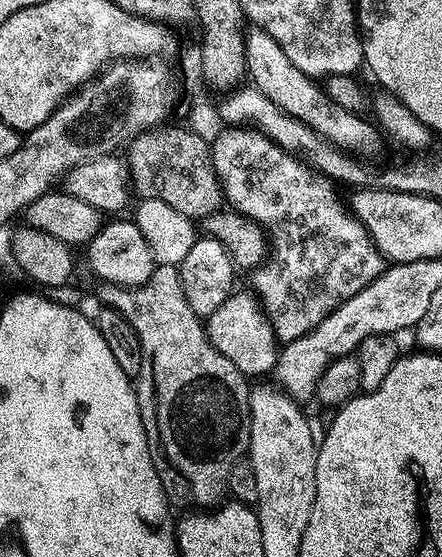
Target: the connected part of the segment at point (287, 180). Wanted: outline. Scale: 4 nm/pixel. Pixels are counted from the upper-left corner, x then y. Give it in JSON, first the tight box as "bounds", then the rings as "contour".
{"bounds":[211,126,387,342],"contour":[[[229,126],[224,130],[226,132],[219,133],[217,141],[214,139],[211,144],[213,150],[213,165],[217,167],[217,174],[221,177],[224,191],[227,193],[228,203],[230,200],[230,202],[233,203],[230,205],[232,205],[236,211],[257,221],[261,227],[268,230],[273,236],[274,234],[277,235],[277,244],[279,246],[277,250],[277,261],[275,261],[274,264],[271,264],[271,262],[266,263],[252,273],[254,284],[252,287],[268,304],[278,339],[283,342],[288,342],[299,338],[303,334],[307,334],[315,326],[319,326],[319,322],[323,322],[323,318],[327,318],[327,314],[331,314],[343,302],[347,302],[347,298],[359,294],[359,290],[363,290],[363,286],[375,282],[375,278],[379,278],[379,274],[385,271],[387,261],[385,257],[381,255],[381,251],[377,249],[377,245],[374,244],[373,239],[369,236],[368,230],[364,228],[360,220],[347,211],[346,205],[345,208],[341,205],[340,200],[337,198],[337,192],[333,189],[336,188],[334,181],[330,180],[327,176],[322,176],[320,172],[310,168],[308,164],[298,160],[297,157],[289,155],[289,153],[282,150],[275,141],[264,136],[262,132],[257,132],[254,128]]]}

